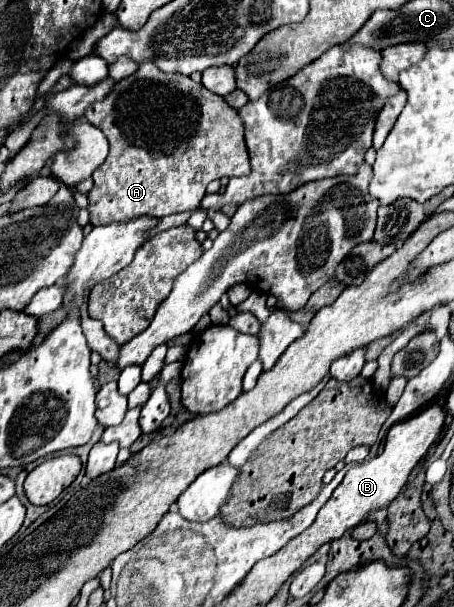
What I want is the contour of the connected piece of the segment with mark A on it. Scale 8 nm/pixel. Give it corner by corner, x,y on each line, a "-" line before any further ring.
151,61
141,63
133,75
115,83
105,99
85,111
85,119
99,127
109,141
109,155
105,163
95,169
95,185
87,195
91,203
91,225
119,223
145,213
161,219
165,215
193,211
199,207
205,187
213,179
247,175
251,171
237,109
231,109
223,97
207,91
201,83
179,73
163,73

